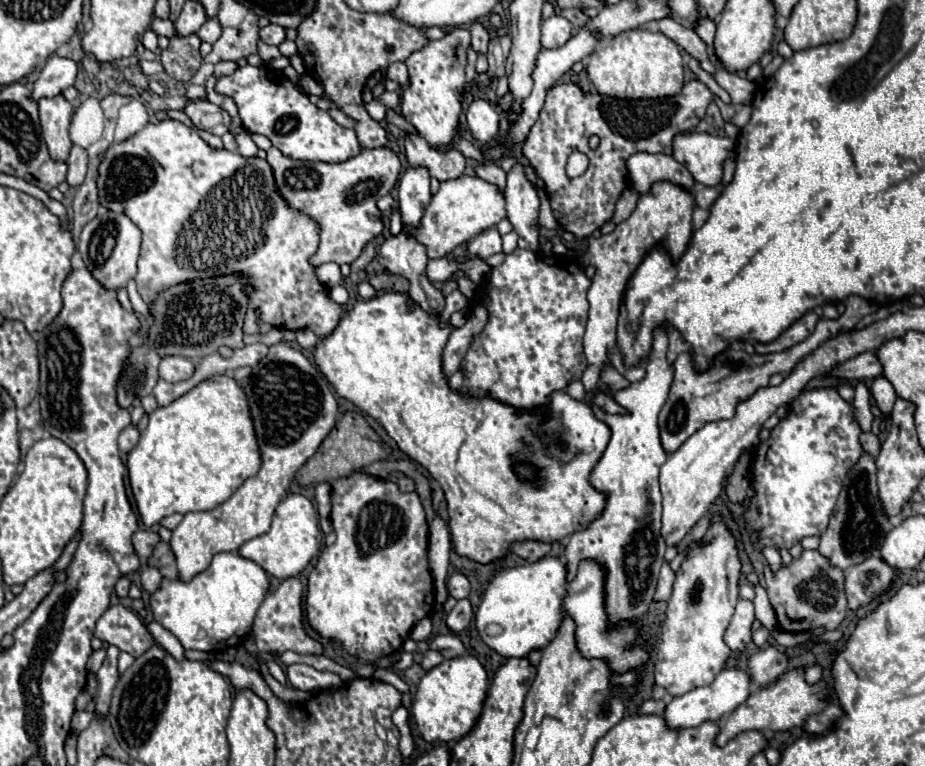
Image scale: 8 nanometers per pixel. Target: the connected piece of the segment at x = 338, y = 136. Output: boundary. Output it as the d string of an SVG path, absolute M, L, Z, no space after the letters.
M240 66L234 74L222 76L216 82L216 92L234 100L242 118L242 126L248 134L266 136L272 146L276 146L288 158L344 162L362 150L354 130L336 124L328 112L316 108L298 86L282 76L270 74L264 66Z

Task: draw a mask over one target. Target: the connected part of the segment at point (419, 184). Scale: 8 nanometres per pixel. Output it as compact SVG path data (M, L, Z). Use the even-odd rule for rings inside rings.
M410 166L400 178L398 184L400 192L400 212L402 212L402 224L404 228L412 228L412 224L420 222L420 216L424 214L424 208L428 206L430 194L430 172L424 166Z

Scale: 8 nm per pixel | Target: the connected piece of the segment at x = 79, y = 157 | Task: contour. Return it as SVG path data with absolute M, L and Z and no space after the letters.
M72 148L70 156L68 156L68 176L66 176L66 182L72 186L72 188L78 188L82 182L84 182L84 176L86 176L86 164L88 164L88 158L86 158L86 152L82 148Z

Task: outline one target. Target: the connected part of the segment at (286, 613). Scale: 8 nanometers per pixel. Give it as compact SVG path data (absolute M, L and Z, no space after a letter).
M286 578L284 582L280 582L280 586L274 592L268 592L268 596L264 598L264 602L258 608L256 618L254 618L254 638L252 640L246 640L244 646L246 646L246 650L250 654L286 652L286 650L292 650L296 654L322 654L322 646L316 640L312 640L304 632L304 626L302 626L302 582L298 578Z

